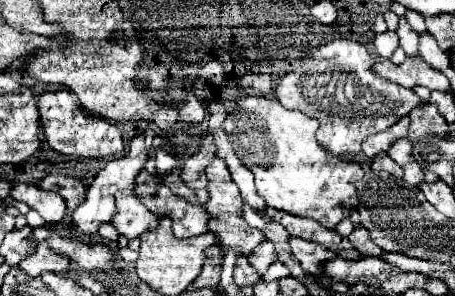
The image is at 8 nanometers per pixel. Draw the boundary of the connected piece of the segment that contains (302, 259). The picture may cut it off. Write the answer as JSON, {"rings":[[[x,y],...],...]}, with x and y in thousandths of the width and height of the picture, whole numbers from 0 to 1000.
{"rings":[[[640,804],[635,824],[640,824],[640,845],[644,845],[648,872],[666,899],[666,912],[679,919],[688,939],[701,932],[701,905],[710,905],[714,885],[723,885],[741,865],[732,845],[723,845],[714,831],[701,831],[692,818],[662,811],[662,804]]]}

